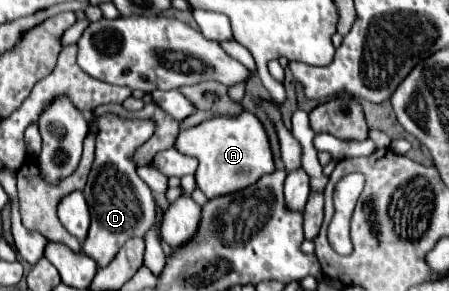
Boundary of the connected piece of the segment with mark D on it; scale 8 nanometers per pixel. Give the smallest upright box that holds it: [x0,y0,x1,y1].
[82,113,156,267]

